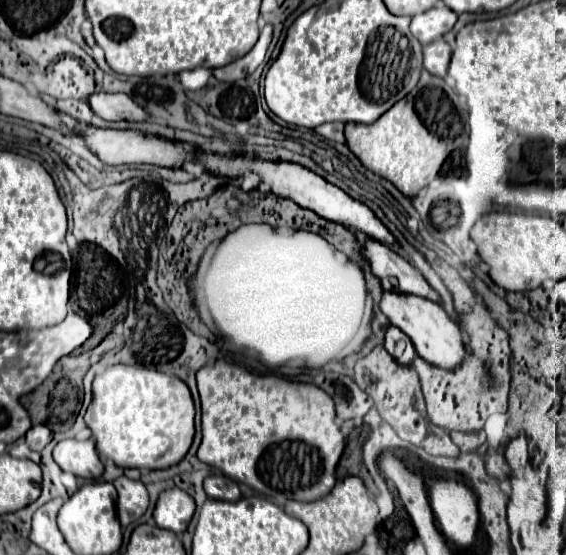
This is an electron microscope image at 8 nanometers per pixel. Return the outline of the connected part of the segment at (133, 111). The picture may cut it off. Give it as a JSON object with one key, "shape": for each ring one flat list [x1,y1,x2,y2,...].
{"shape":[[93,93,87,105,105,121,145,121,147,113,125,93]]}

